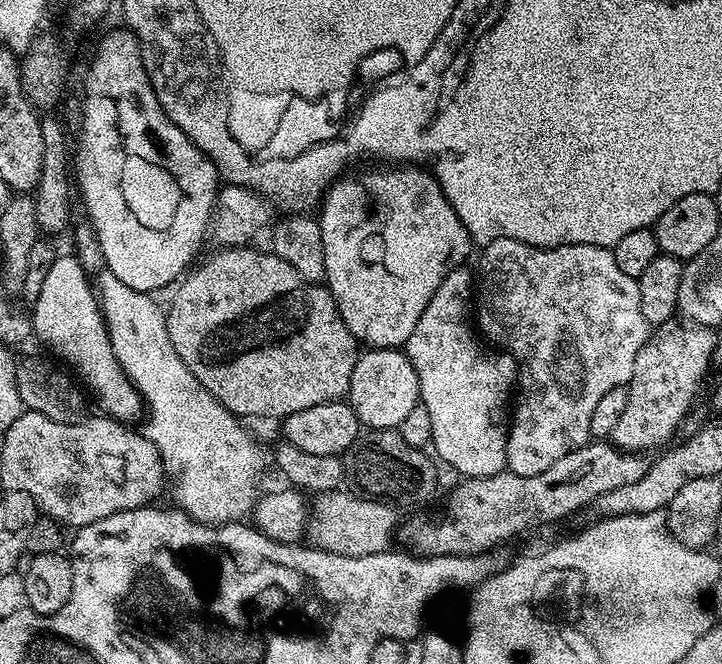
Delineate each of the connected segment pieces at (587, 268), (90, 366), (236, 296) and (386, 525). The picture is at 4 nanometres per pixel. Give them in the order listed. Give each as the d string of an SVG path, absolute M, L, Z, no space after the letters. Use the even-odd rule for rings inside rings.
M498 238L494 242L483 245L481 252L484 253L480 256L480 276L478 272L474 280L474 320L478 328L480 323L479 331L497 349L509 352L518 365L518 391L514 396L514 411L510 416L506 442L507 471L527 476L542 474L542 470L554 466L558 458L566 458L566 454L589 443L592 436L590 417L594 415L594 409L598 407L599 400L609 390L625 387L632 380L634 360L638 358L638 352L642 350L642 346L648 341L650 335L650 326L646 318L642 318L642 302L638 302L637 277L625 274L619 268L618 262L614 262L612 249L593 244L559 244L557 248L539 248L530 246L526 242L518 242L514 238Z
M57 255L54 266L50 266L46 274L46 282L42 282L42 294L38 294L31 305L32 331L36 340L40 339L46 347L57 352L55 355L83 381L86 388L88 383L87 391L96 395L107 415L113 420L132 422L139 412L141 415L145 411L146 405L118 362L97 293L93 285L92 288L88 285L88 280L89 273L76 261L75 255Z
M254 246L241 247L221 247L218 252L214 253L205 264L200 264L191 269L175 285L176 293L172 296L172 301L166 304L166 330L170 334L170 342L174 342L174 350L182 362L206 386L206 390L219 402L224 408L228 408L235 416L248 418L247 416L277 416L283 418L290 414L298 414L298 410L307 410L309 406L318 406L322 402L331 400L344 400L348 395L350 386L350 374L354 374L354 366L358 355L358 342L354 334L342 322L342 314L332 297L332 291L323 283L311 284L290 262L278 258L276 253L271 250L263 252L260 248Z
M352 490L342 491L322 492L315 497L316 504L314 500L308 517L307 539L324 552L347 556L373 556L389 551L402 520L395 512L397 509L383 500L373 500Z

